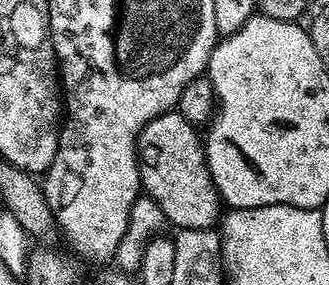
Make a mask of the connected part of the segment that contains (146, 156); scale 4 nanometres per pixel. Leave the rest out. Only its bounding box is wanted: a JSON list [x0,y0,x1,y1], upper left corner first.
[137,110,221,230]

